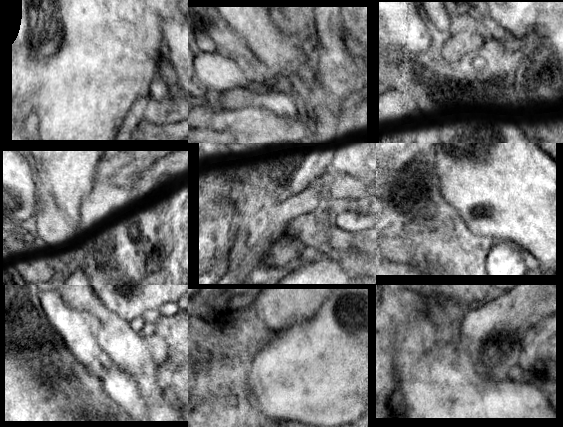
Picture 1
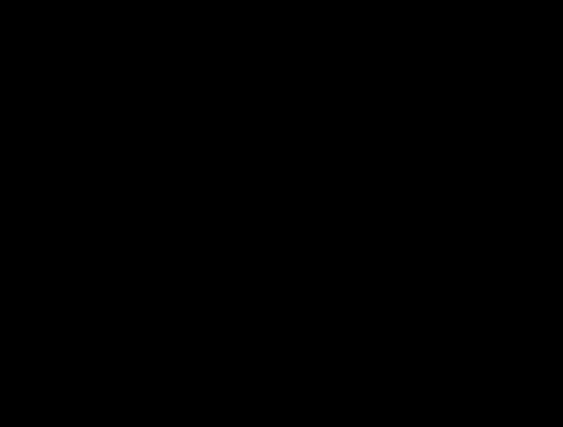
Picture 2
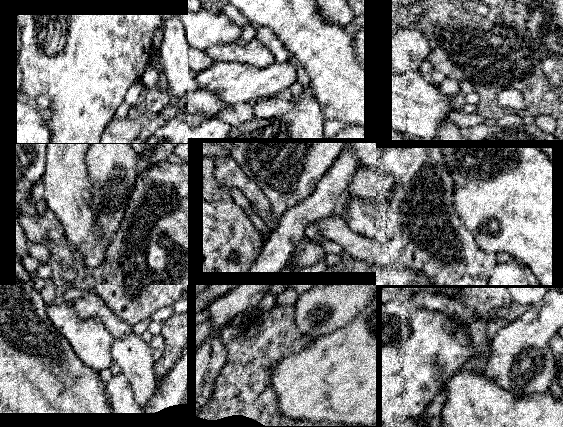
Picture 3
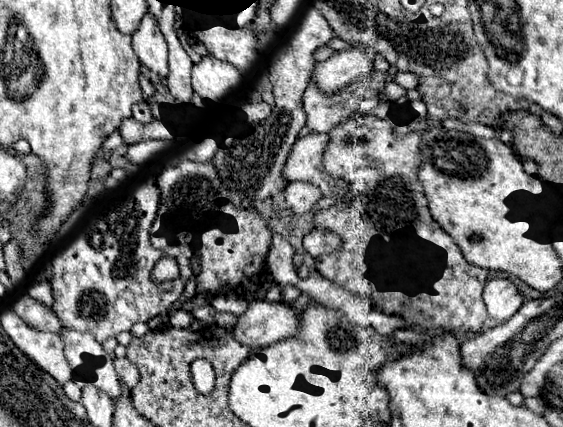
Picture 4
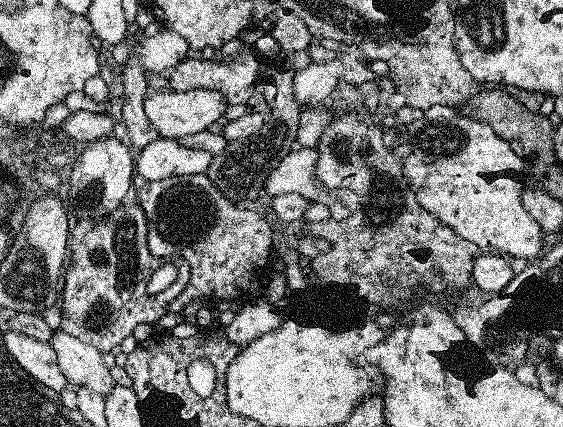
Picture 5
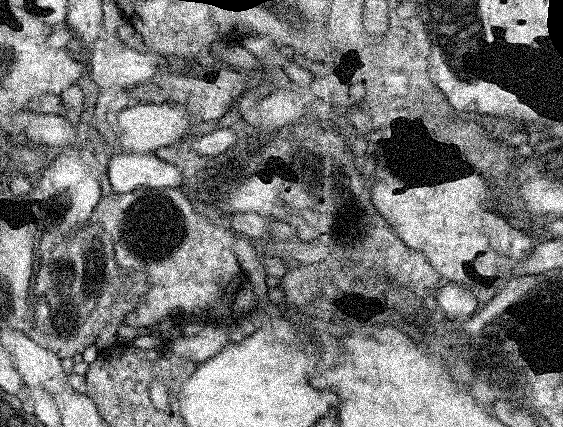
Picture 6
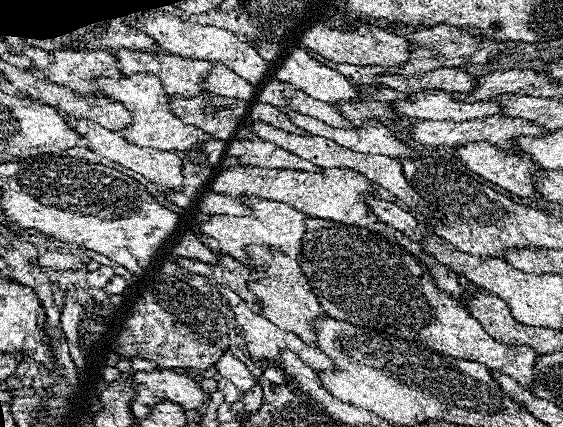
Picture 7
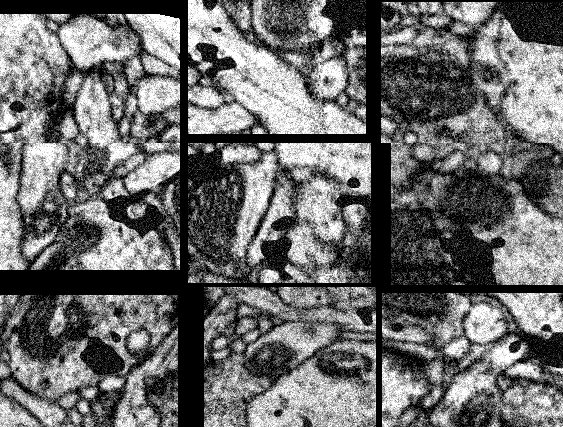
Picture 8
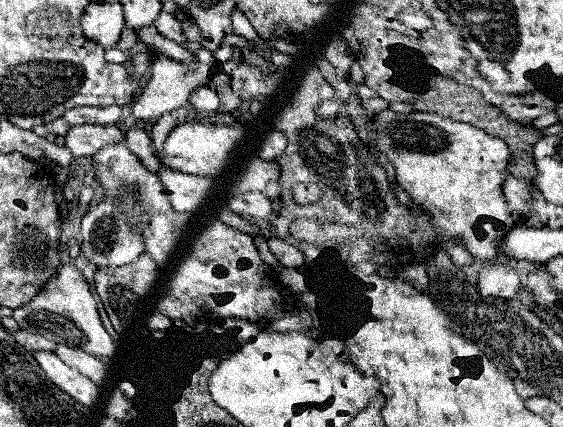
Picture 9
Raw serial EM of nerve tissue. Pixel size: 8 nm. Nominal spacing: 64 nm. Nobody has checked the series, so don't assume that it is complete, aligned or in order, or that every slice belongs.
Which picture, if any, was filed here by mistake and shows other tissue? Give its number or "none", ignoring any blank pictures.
7

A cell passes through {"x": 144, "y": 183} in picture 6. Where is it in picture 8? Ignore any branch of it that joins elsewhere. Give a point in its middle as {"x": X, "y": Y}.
{"x": 158, "y": 169}

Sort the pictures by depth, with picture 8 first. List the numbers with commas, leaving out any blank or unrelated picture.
8, 3, 1, 4, 5, 6, 9

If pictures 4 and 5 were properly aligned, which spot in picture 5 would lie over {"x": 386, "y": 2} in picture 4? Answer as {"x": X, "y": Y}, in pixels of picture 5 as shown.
{"x": 365, "y": 0}

